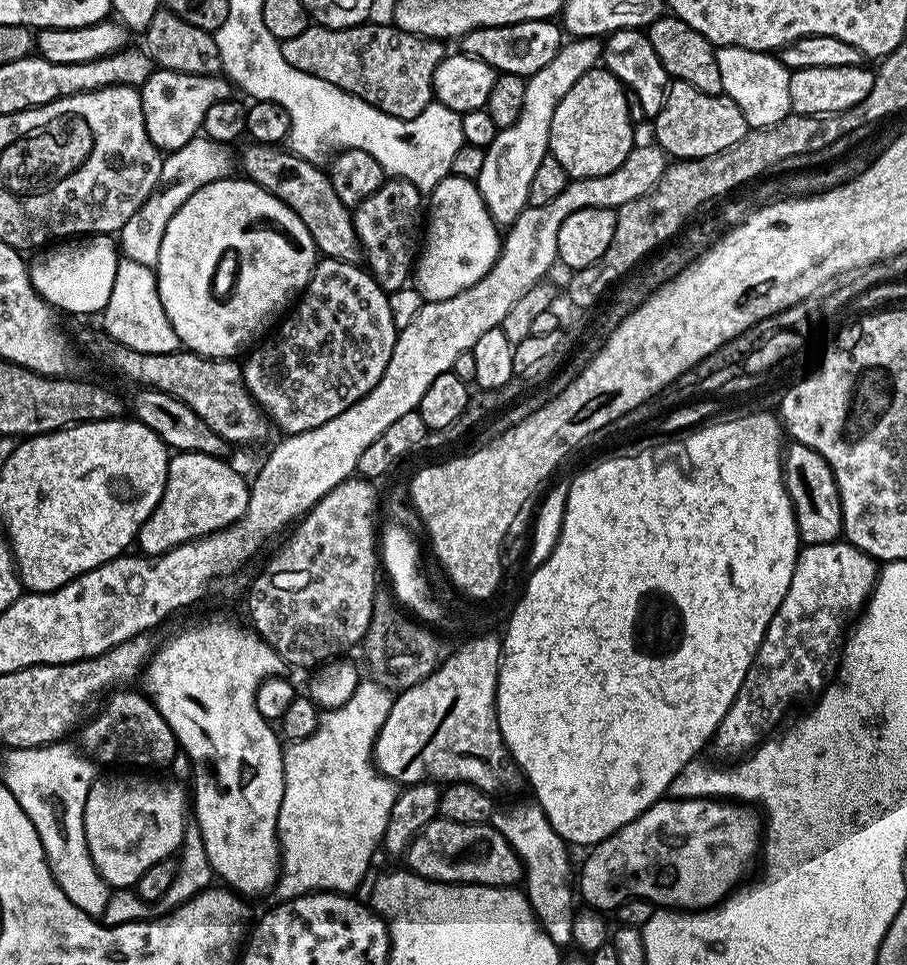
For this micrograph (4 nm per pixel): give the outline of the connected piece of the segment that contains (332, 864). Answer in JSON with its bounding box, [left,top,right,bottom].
[274,679,398,901]

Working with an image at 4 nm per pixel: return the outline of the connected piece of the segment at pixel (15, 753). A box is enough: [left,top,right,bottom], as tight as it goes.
[2,742,152,927]

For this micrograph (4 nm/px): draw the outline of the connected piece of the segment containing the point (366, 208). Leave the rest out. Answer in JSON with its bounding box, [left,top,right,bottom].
[352,178,426,294]

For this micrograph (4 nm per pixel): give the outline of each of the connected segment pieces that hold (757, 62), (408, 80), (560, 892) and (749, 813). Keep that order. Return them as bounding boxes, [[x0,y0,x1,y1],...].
[[716,46,792,129],[280,23,445,118],[489,798,576,948],[578,798,762,910]]

